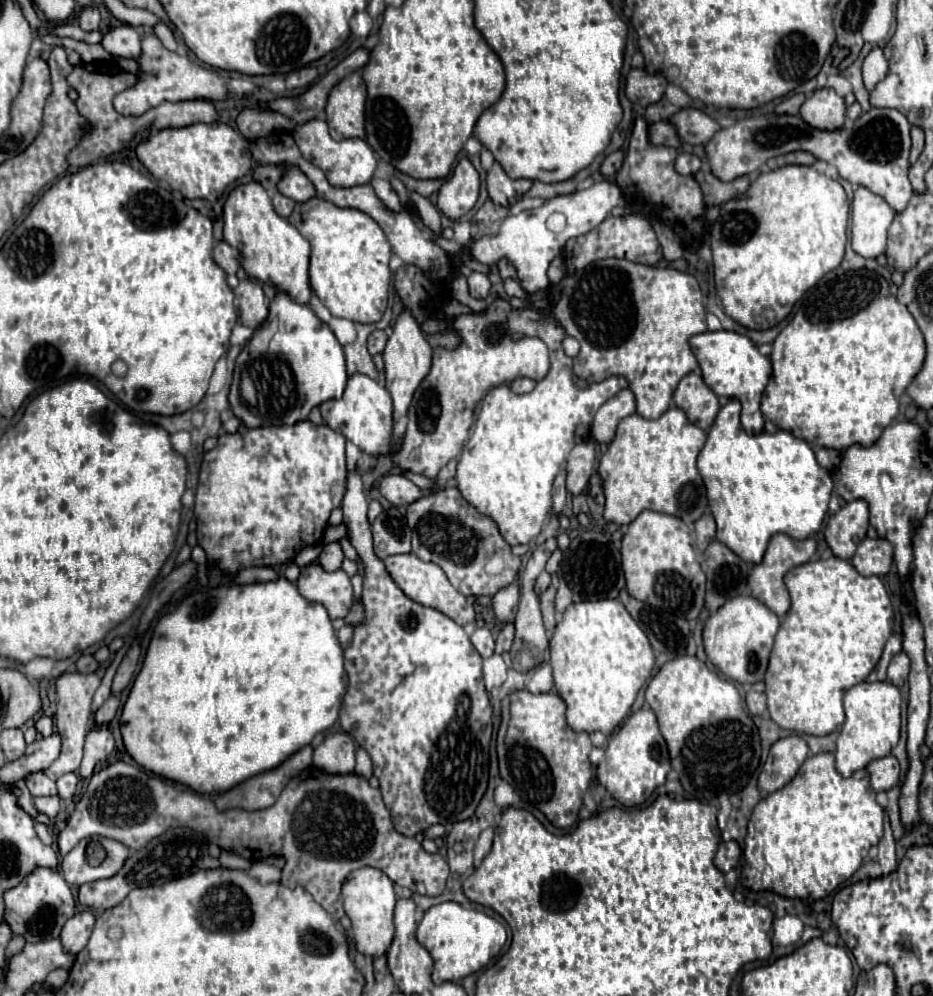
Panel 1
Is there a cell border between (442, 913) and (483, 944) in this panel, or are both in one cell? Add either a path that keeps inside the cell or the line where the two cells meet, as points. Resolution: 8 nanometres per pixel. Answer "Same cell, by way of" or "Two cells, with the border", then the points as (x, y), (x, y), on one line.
Same cell, by way of (456, 917), (480, 940)

